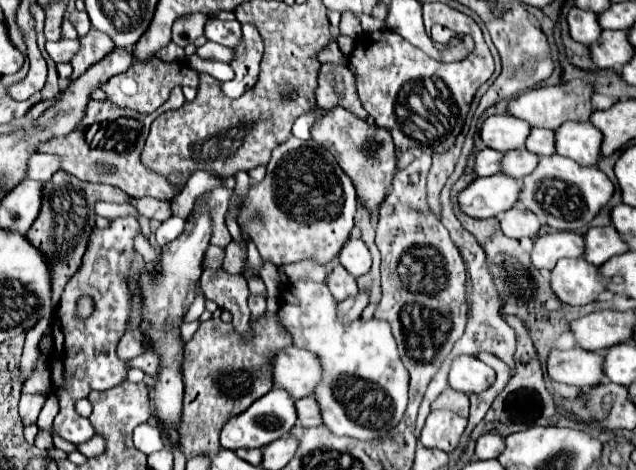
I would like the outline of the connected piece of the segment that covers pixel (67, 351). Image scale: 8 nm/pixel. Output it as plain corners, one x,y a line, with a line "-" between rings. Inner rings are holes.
133,215
113,219
109,229
94,229
89,237
87,251
83,255
83,263
79,271
69,279
61,303
53,317
53,339
55,351
49,359
51,381
55,387
55,395
59,397
61,411
53,421
53,431
75,445
89,441
95,431
89,421
77,415
73,403
81,397
87,397
93,389
109,389
123,383
127,365
115,353
119,339
125,333
129,321
129,289
127,289
127,273
129,259
133,255
133,237
139,231
139,223
-
81,295
89,295
95,301
95,311
89,319
81,321
75,317
75,301

